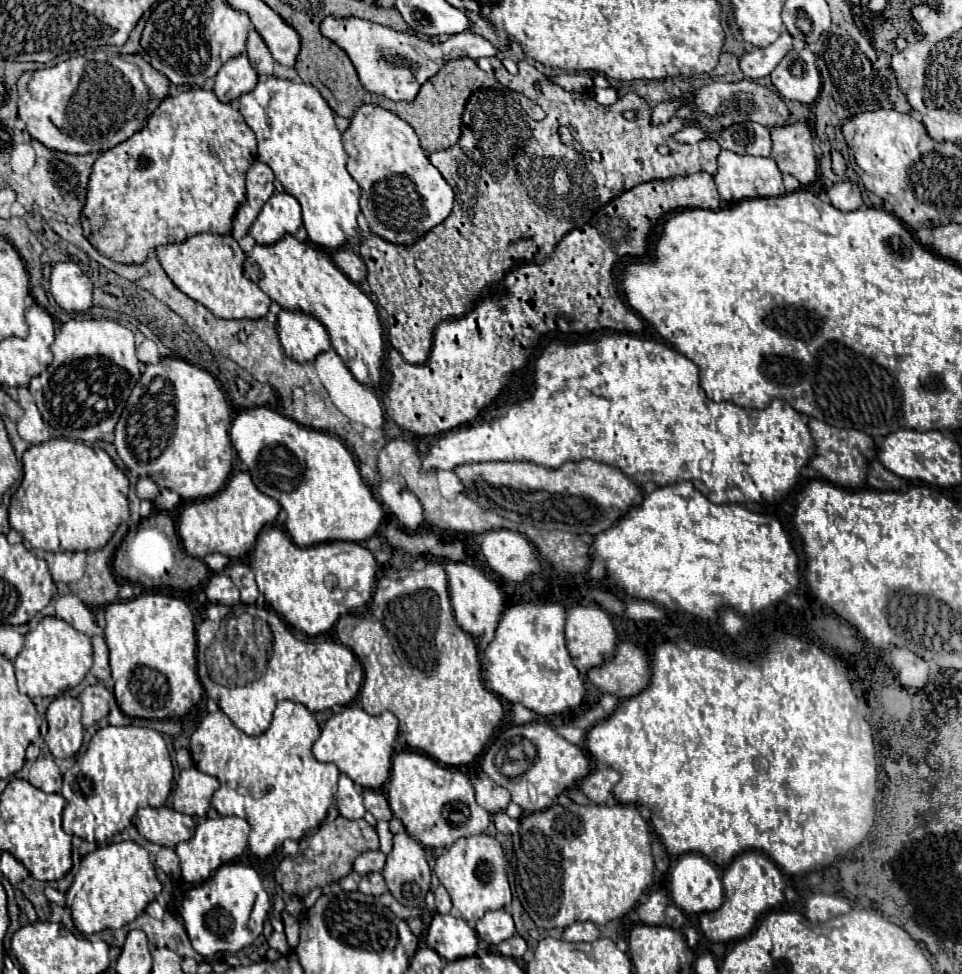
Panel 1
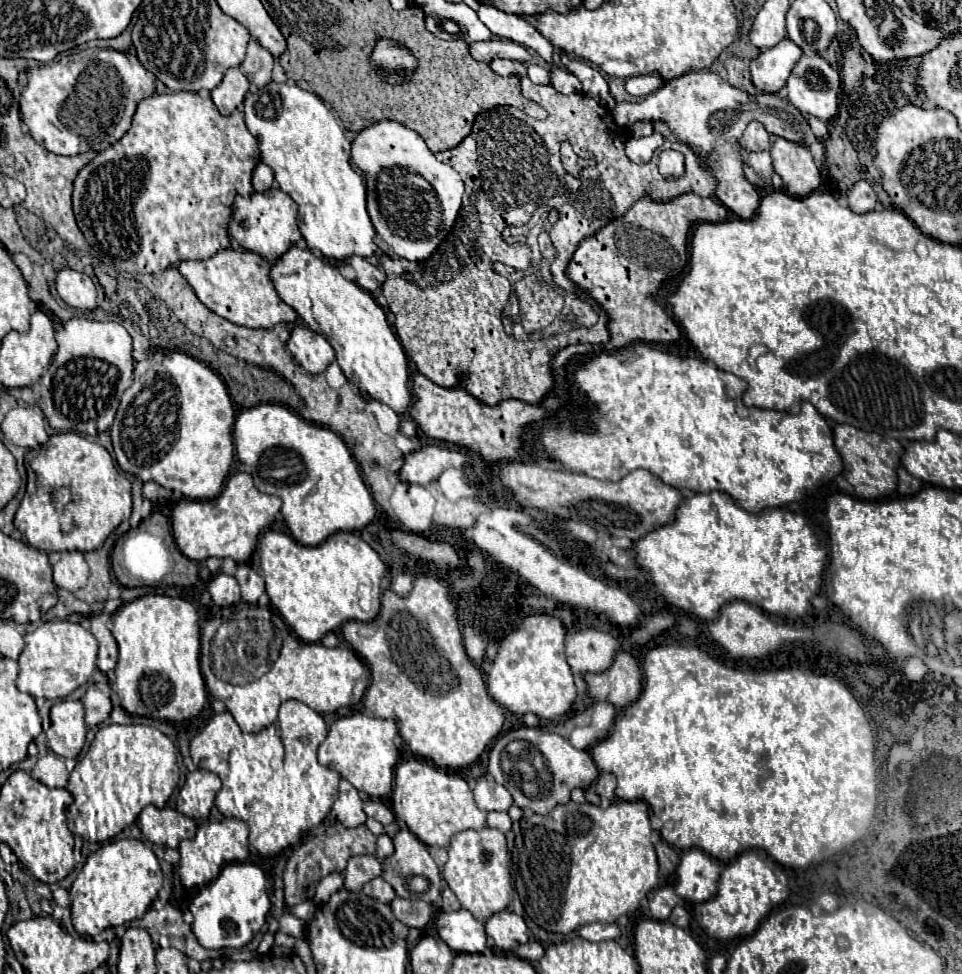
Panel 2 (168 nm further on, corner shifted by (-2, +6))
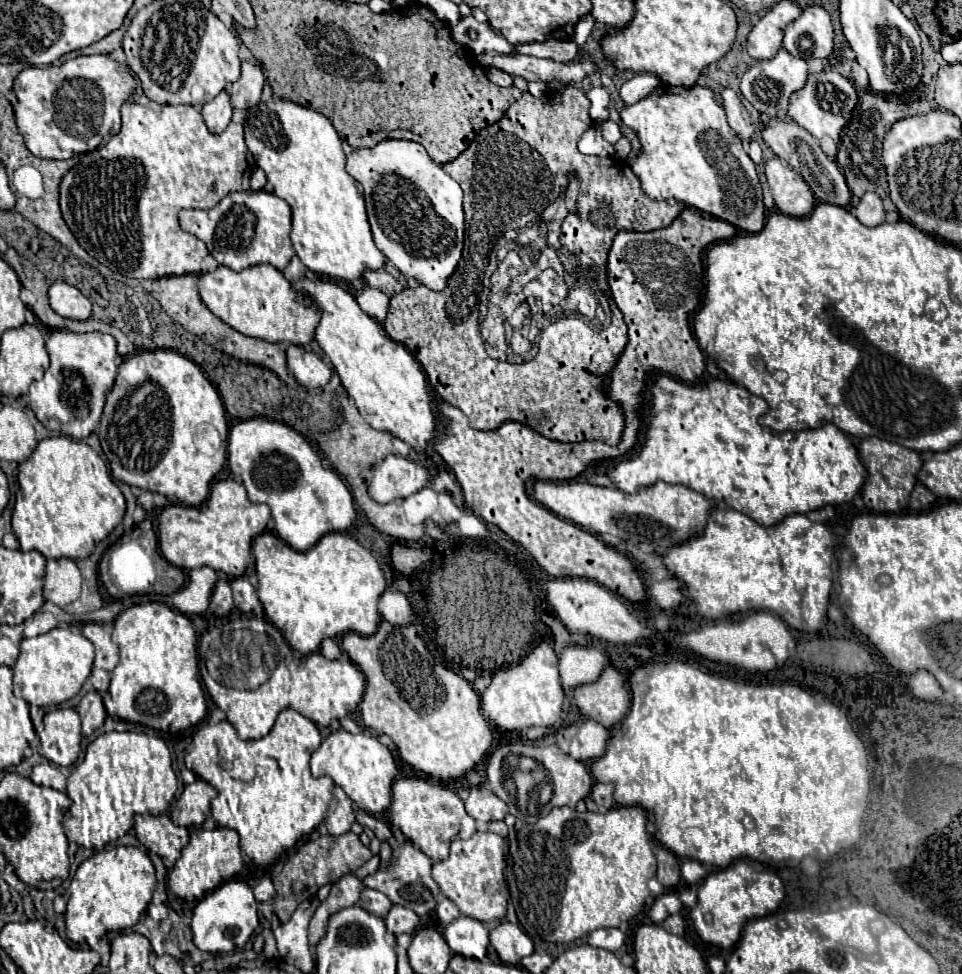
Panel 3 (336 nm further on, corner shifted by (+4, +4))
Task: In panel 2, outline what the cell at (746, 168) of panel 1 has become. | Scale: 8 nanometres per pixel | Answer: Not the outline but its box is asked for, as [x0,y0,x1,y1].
[746,150,774,178]

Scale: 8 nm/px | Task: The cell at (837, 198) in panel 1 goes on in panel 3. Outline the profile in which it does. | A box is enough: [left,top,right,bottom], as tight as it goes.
[852,192,884,226]

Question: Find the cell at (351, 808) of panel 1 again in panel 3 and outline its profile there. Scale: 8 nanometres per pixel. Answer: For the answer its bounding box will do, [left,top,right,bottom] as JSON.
[326,786,354,836]

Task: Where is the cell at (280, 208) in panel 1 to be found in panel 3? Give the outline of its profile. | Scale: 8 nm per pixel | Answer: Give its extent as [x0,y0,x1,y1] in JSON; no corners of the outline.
[180,190,294,272]

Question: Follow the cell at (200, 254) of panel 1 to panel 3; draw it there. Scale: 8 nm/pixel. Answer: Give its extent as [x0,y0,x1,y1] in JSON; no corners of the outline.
[198,264,320,344]

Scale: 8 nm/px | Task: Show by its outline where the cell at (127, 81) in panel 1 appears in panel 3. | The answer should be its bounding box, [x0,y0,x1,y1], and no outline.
[14,54,136,158]

